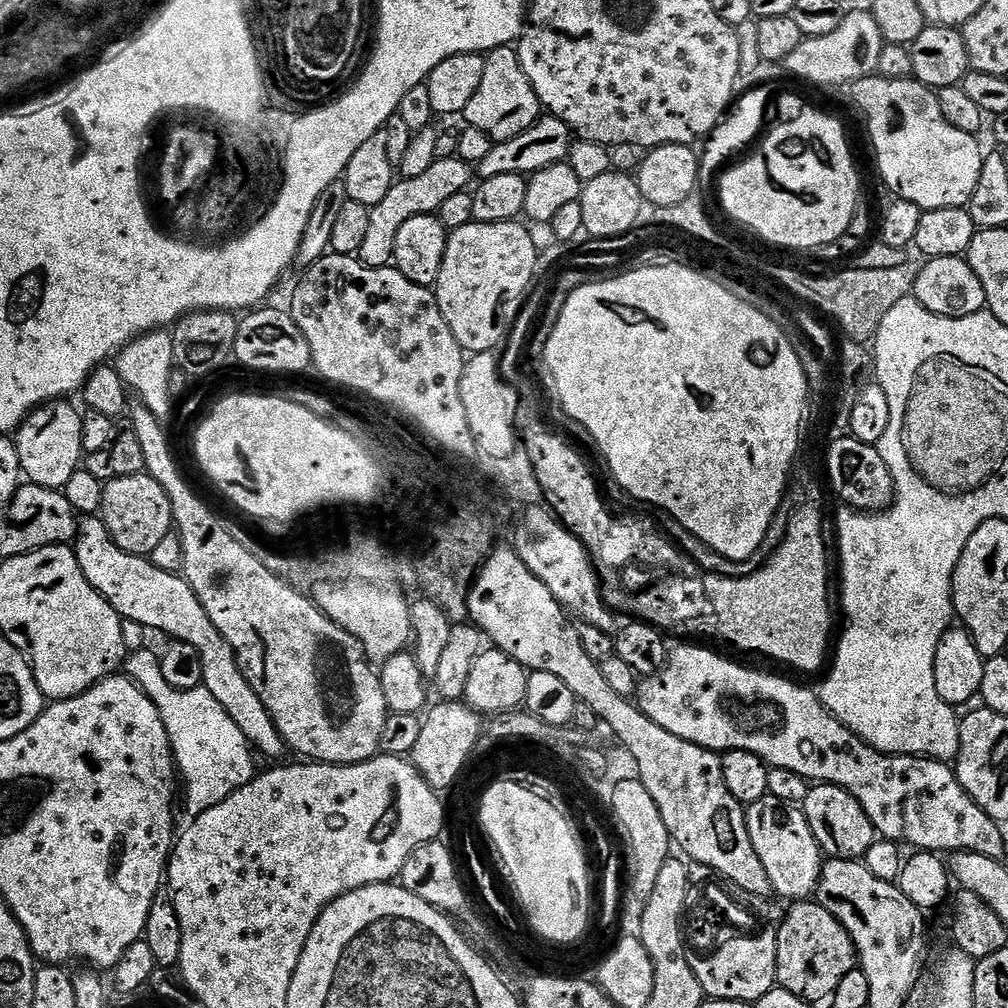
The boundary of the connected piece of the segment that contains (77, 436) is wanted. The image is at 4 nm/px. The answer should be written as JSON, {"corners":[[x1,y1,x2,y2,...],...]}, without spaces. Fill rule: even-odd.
{"corners":[[67,399,54,400,51,404,36,408,14,436,21,473,31,483,43,488,64,489,66,482,70,482,70,474,74,474,76,469,81,467,86,456,82,446,84,417,81,409,78,410,68,403,72,402]]}

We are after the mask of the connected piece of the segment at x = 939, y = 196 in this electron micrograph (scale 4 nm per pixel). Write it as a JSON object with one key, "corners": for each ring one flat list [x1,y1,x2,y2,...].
{"corners":[[882,75,862,78,851,89,858,107,868,119,868,132,872,135,872,148,876,151,876,168,884,179,884,184,893,197,914,202,923,211,943,208,963,208,978,186,978,174,982,174,985,149,980,149,980,140,950,126,938,106,938,98,933,89,919,84,915,78,910,80,891,80]]}

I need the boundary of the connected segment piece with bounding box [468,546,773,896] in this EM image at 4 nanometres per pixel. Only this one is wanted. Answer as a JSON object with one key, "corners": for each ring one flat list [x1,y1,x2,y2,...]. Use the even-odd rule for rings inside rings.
{"corners":[[496,546,480,566,469,590,468,614,471,623,475,624,495,647,501,648,533,672,545,672,562,678,562,682,566,682,566,686,574,690,577,701,589,705,600,722,608,723,612,727,613,734,624,743,625,750,632,755,632,760,636,763,635,775,642,782,642,786,650,790,650,798,654,798,654,803,658,805,662,822,666,822,668,835,672,837,675,847,685,852,683,855,689,861,697,860,697,865,711,868,717,877,738,882,738,886,742,886,742,890,750,890,750,894,773,895,770,878,766,875,766,866,762,866,762,858,758,858,754,842,750,842,745,805,738,803,734,794,726,790,720,756,709,748,686,742,670,734,670,730,662,730,662,726,658,726,658,722,650,722,650,718,646,718,646,714,641,712,629,697,618,694,606,682,600,664,592,660,590,654,586,654,569,613,554,598,554,594,550,594,546,582,539,580,528,569,526,562,522,562,513,547]]}

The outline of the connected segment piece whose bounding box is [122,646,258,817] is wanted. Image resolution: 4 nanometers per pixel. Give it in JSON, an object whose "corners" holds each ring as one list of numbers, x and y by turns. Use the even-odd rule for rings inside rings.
{"corners":[[148,646,137,652,128,652,122,668,158,706,162,722,166,722,166,734,170,734,172,753,176,756,176,766,182,777,182,808,188,811,189,817,206,814,210,806,226,802,234,790,242,790,242,786,257,775,258,767,252,761,254,749,246,734,238,730,238,722,222,710,218,698,214,698,210,690,203,686,190,690,170,686,162,674,160,656,152,653]]}

